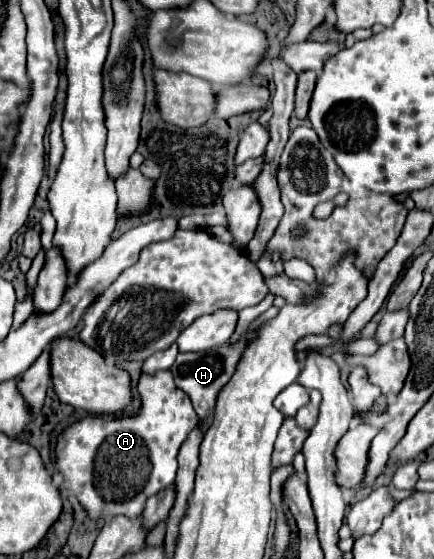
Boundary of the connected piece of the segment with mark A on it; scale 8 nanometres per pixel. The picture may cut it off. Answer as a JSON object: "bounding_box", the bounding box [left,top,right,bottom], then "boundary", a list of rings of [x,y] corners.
{"bounding_box":[55,370,199,520],"boundary":[[[169,370],[141,376],[137,382],[141,408],[131,416],[85,416],[69,424],[57,438],[55,458],[65,488],[71,488],[91,520],[127,516],[139,518],[145,500],[175,482],[177,454],[199,418],[187,394],[173,382]]]}

